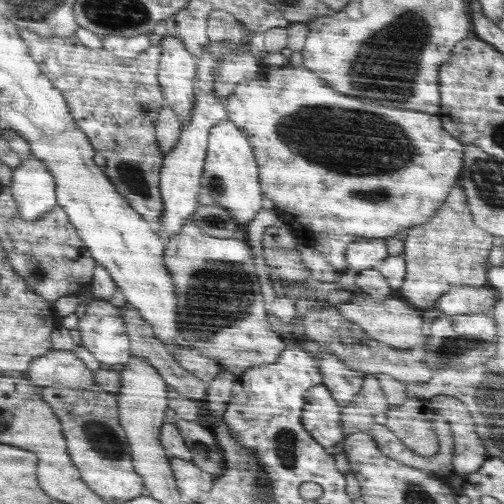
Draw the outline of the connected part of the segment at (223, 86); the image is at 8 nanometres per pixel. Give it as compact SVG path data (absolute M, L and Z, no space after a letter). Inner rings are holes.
M248 48L248 52L227 54L221 58L220 69L217 70L216 90L219 98L229 97L235 92L236 86L242 81L252 80L257 77L262 69L260 60Z

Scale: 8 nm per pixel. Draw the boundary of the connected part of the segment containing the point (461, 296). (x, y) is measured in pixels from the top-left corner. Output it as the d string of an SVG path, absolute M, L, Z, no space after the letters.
M489 284L480 287L461 286L442 293L434 305L444 315L472 314L481 310L488 312L497 303L498 297L498 291Z

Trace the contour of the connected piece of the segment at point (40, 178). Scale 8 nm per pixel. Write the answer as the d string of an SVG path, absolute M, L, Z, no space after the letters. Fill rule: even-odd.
M34 156L21 161L21 165L13 169L11 189L24 220L37 221L58 205L56 179L49 167Z

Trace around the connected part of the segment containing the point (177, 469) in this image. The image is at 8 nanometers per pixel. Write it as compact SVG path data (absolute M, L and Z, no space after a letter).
M173 458L173 475L177 476L177 489L184 497L195 502L207 493L215 481L214 476L196 467L191 461Z

